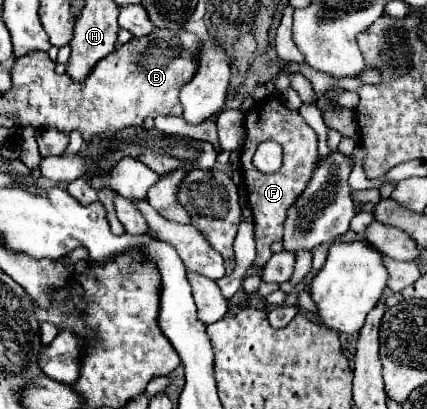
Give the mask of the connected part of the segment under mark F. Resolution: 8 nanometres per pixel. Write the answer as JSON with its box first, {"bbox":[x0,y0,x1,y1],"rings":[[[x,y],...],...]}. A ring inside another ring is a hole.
{"bbox":[240,97,318,271],"rings":[[[278,97],[258,101],[246,115],[246,143],[240,153],[240,163],[244,169],[244,183],[248,189],[248,203],[254,219],[254,239],[256,239],[256,259],[252,269],[260,271],[272,257],[270,245],[280,241],[284,235],[284,221],[288,209],[296,203],[316,169],[318,161],[318,137],[312,127],[306,125],[298,111],[290,111]],[[262,141],[276,141],[284,149],[282,167],[276,173],[262,173],[252,165],[252,155]]]}

